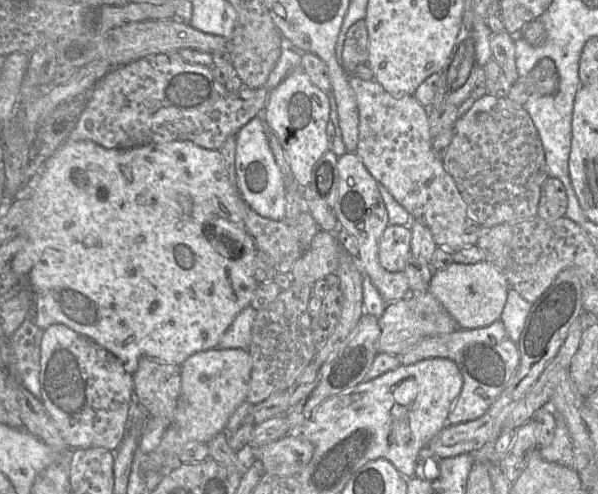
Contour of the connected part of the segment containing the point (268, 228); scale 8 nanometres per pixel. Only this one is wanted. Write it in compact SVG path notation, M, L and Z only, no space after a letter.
M244 202L244 220L257 250L273 258L279 273L291 272L294 263L309 249L314 236L321 230L306 205L297 222L287 224L283 220L276 221L260 216Z

